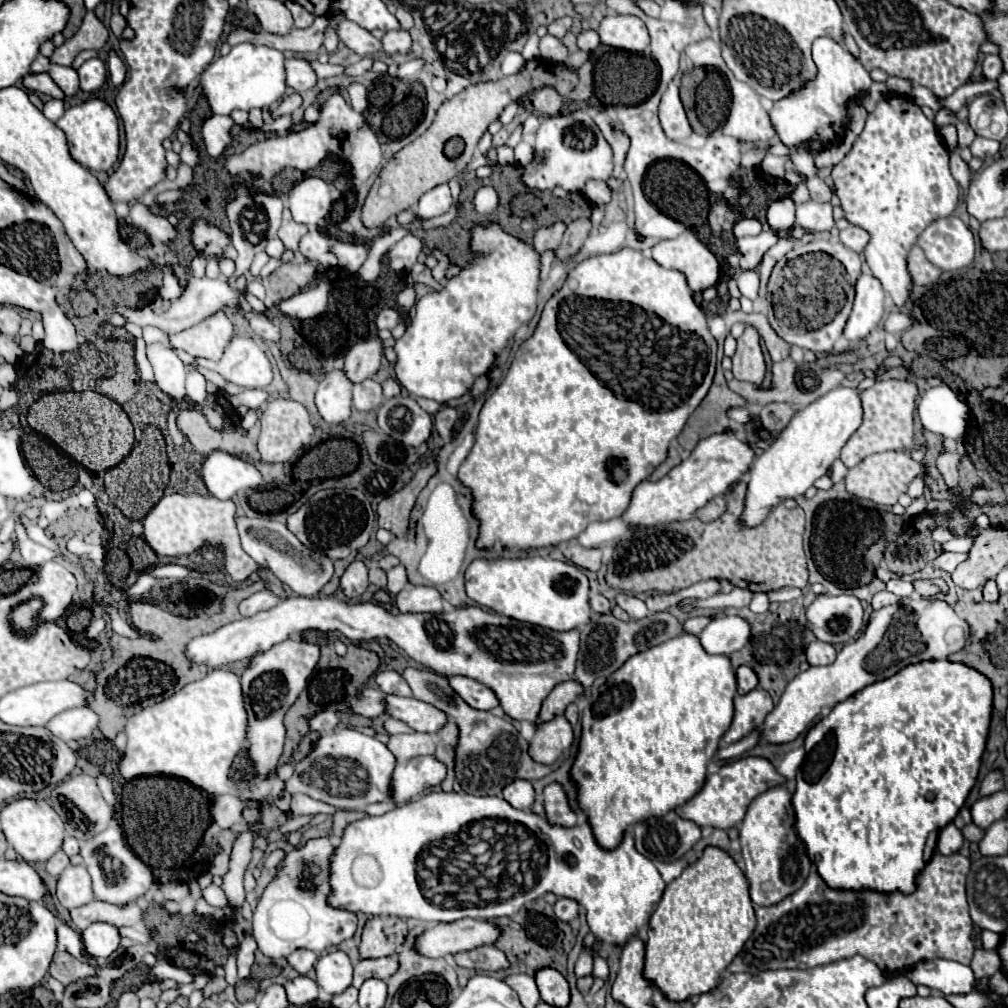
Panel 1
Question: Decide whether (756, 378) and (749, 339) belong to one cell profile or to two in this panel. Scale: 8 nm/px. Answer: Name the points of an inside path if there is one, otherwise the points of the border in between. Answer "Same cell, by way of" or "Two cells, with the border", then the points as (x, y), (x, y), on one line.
Same cell, by way of (756, 354)

